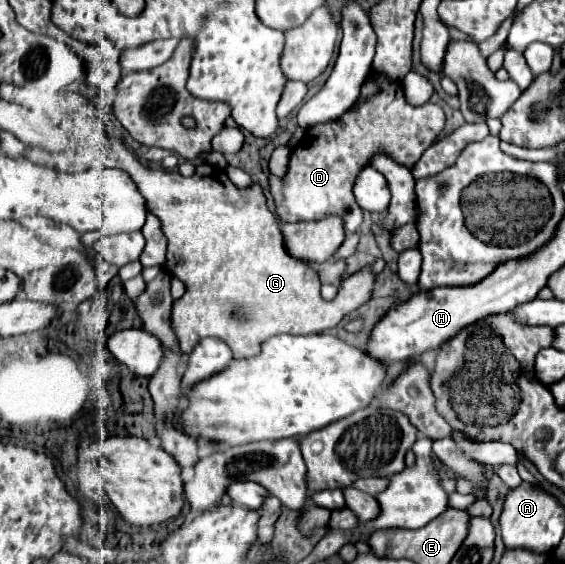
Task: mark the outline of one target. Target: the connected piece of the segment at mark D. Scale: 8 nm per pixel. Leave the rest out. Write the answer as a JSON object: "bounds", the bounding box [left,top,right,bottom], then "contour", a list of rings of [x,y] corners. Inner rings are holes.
{"bounds":[268,77,444,233],"contour":[[[368,77],[356,105],[358,107],[352,107],[340,119],[308,129],[292,149],[288,173],[282,179],[268,179],[280,221],[318,221],[338,215],[344,219],[344,231],[354,233],[362,223],[362,211],[352,197],[352,181],[356,179],[356,173],[360,173],[360,169],[370,163],[370,157],[380,151],[410,169],[444,129],[442,107],[432,103],[420,107],[410,105],[404,97],[402,83],[398,81],[376,85],[376,81]]]}

